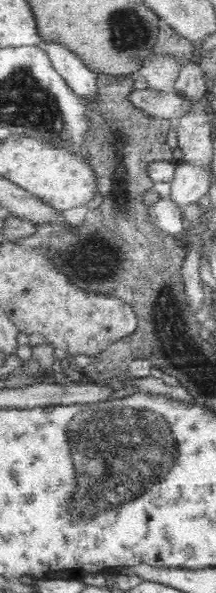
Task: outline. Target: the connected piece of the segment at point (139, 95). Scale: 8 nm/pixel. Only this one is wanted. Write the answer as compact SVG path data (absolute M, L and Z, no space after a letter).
M149 87L136 89L129 94L129 99L139 109L148 113L151 117L169 119L175 121L183 117L185 113L196 109L196 105L190 97L182 95L176 89L163 89L157 91Z

